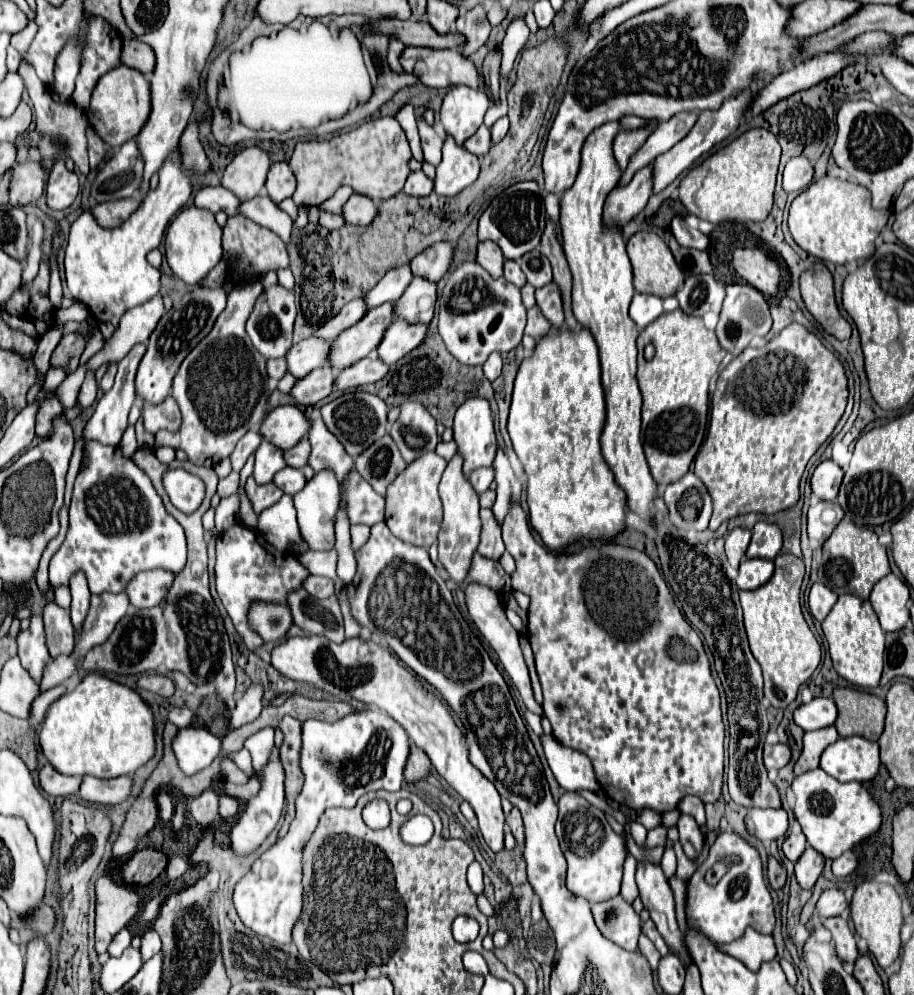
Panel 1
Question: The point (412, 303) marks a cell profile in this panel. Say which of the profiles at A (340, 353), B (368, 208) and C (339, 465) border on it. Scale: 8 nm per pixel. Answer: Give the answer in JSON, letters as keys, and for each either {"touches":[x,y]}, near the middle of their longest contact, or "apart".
{"A":{"touches":[391,311]},"B":"apart","C":"apart"}

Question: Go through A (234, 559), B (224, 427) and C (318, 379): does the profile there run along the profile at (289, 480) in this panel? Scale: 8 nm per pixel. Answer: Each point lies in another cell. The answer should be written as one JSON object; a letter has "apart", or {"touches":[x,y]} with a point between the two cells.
{"A":"apart","B":"apart","C":"apart"}

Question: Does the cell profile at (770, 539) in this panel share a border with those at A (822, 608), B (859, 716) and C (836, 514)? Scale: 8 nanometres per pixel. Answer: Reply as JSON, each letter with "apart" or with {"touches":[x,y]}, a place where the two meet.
{"A":"apart","B":"apart","C":"apart"}

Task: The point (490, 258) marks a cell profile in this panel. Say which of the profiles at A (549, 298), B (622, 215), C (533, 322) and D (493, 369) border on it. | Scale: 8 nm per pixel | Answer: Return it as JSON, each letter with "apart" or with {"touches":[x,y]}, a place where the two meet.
{"A":"apart","B":"apart","C":"apart","D":"apart"}

